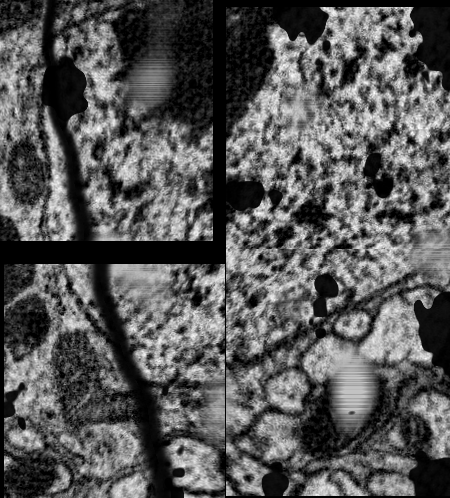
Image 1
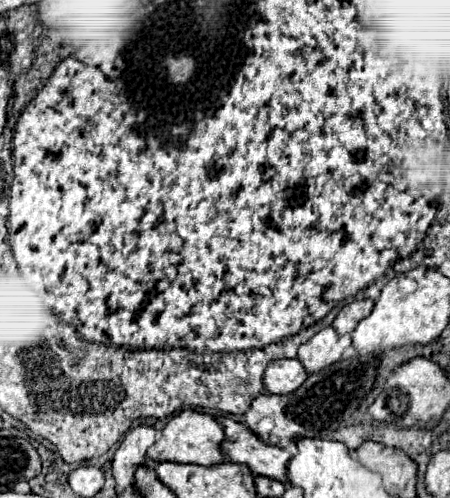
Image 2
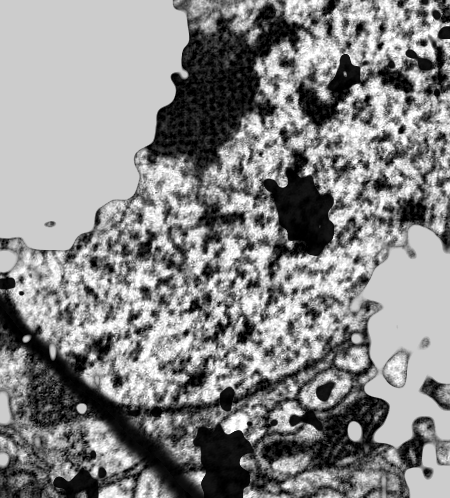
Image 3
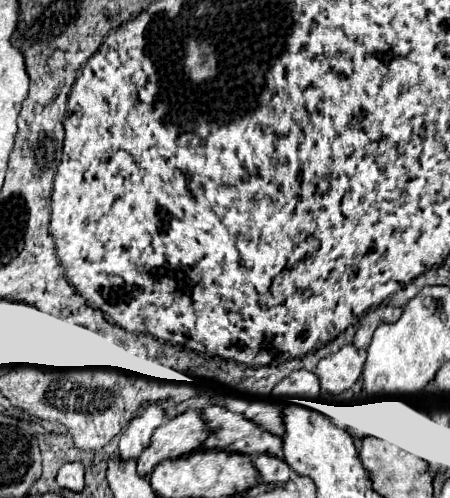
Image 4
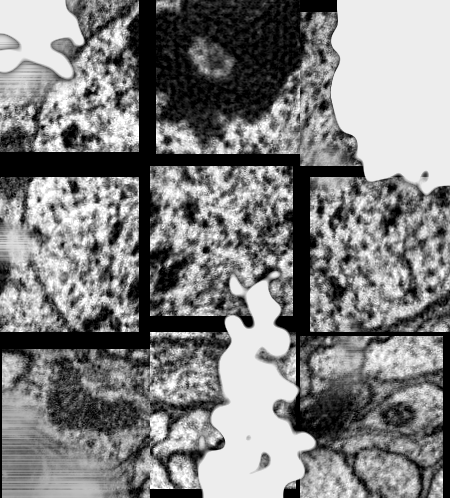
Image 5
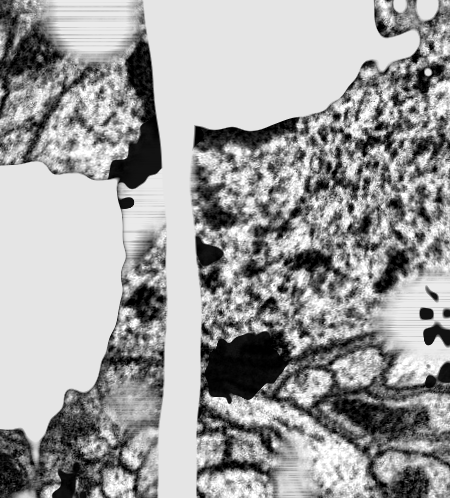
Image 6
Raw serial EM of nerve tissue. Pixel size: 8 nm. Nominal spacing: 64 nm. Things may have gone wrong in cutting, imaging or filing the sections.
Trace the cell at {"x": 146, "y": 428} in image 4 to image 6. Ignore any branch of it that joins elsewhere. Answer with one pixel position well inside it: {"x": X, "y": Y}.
{"x": 132, "y": 454}

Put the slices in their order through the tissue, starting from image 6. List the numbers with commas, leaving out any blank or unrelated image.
6, 4, 5, 2, 1, 3

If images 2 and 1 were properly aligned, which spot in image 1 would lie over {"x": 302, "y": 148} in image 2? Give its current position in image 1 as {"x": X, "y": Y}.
{"x": 325, "y": 171}

